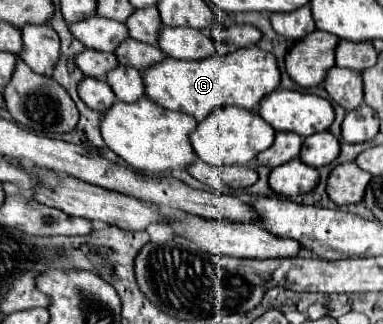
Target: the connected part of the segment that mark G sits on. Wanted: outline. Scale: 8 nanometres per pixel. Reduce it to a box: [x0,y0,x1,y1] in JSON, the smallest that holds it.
[141,45,281,121]

